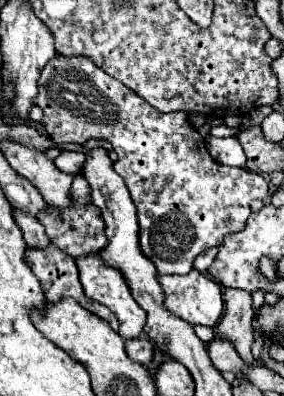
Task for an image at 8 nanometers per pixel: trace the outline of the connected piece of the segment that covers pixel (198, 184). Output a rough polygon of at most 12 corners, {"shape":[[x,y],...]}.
{"shape":[[54,56],[54,142],[98,138],[158,274],[246,226],[264,176],[222,166],[88,58]]}

